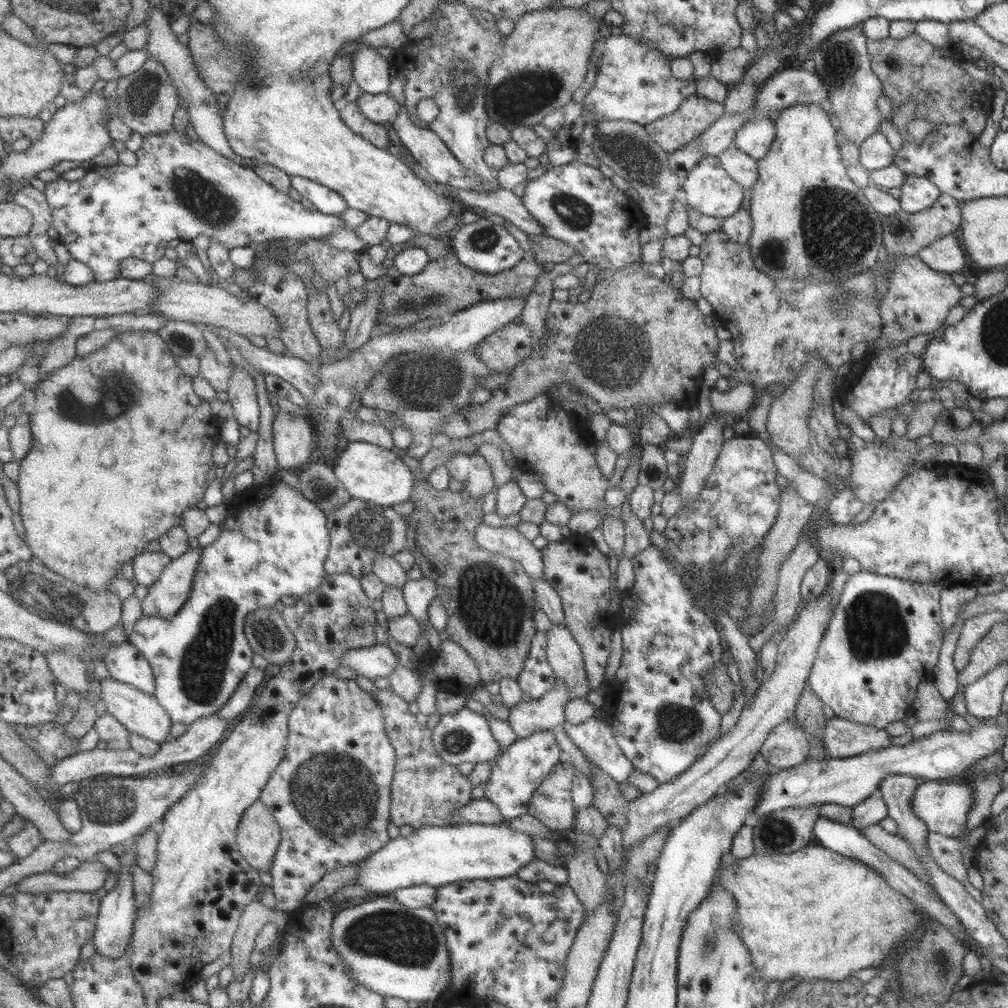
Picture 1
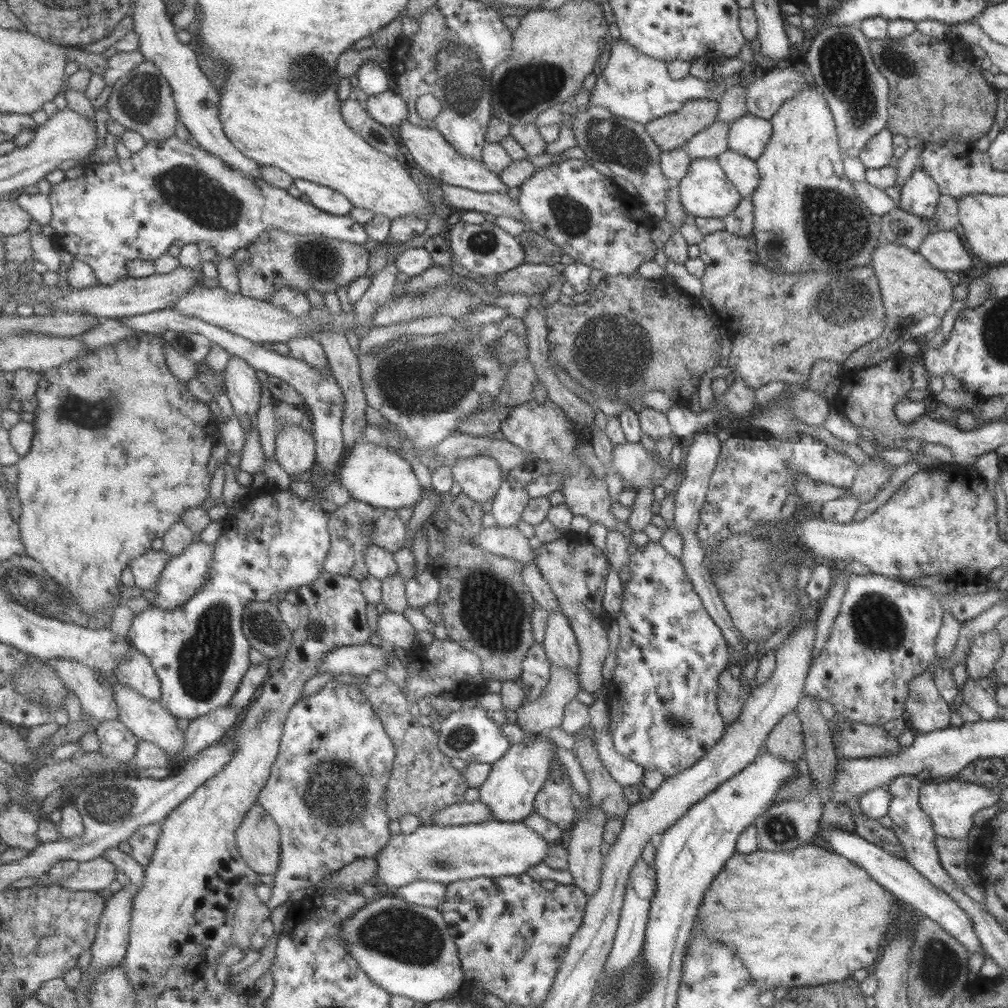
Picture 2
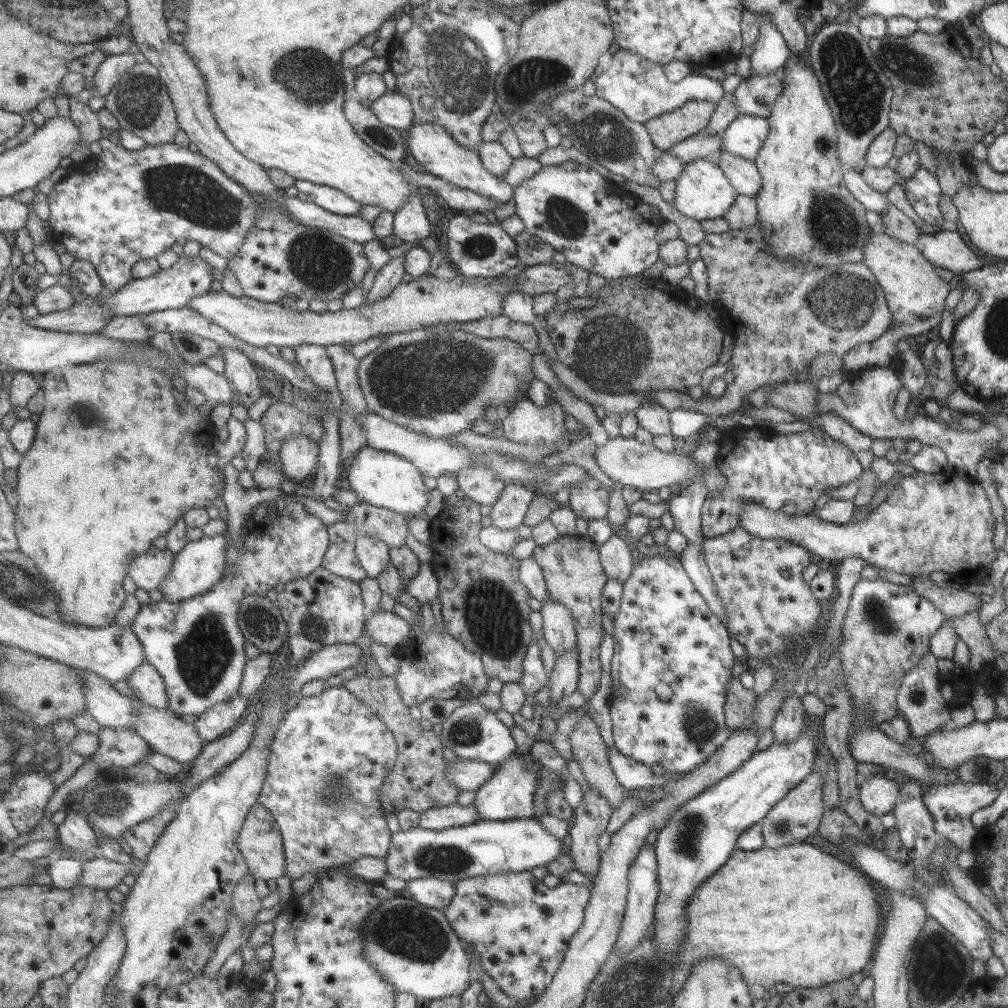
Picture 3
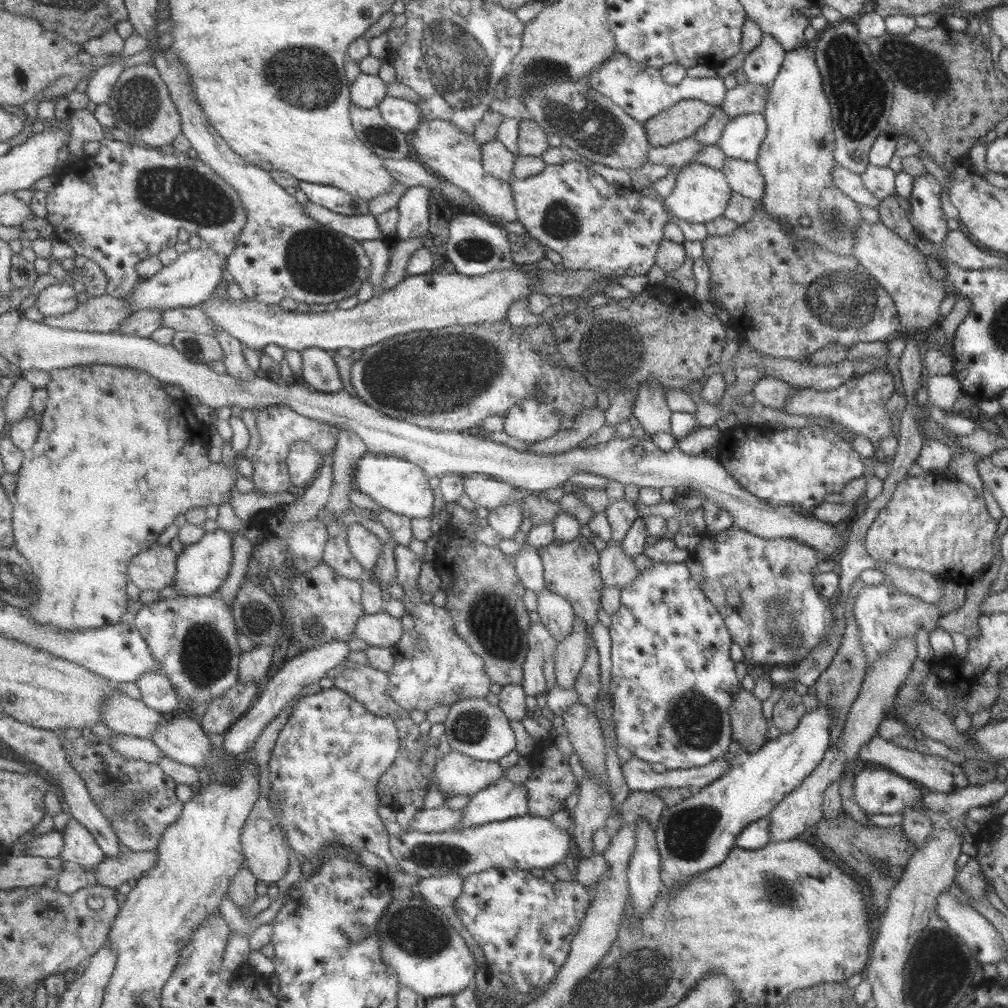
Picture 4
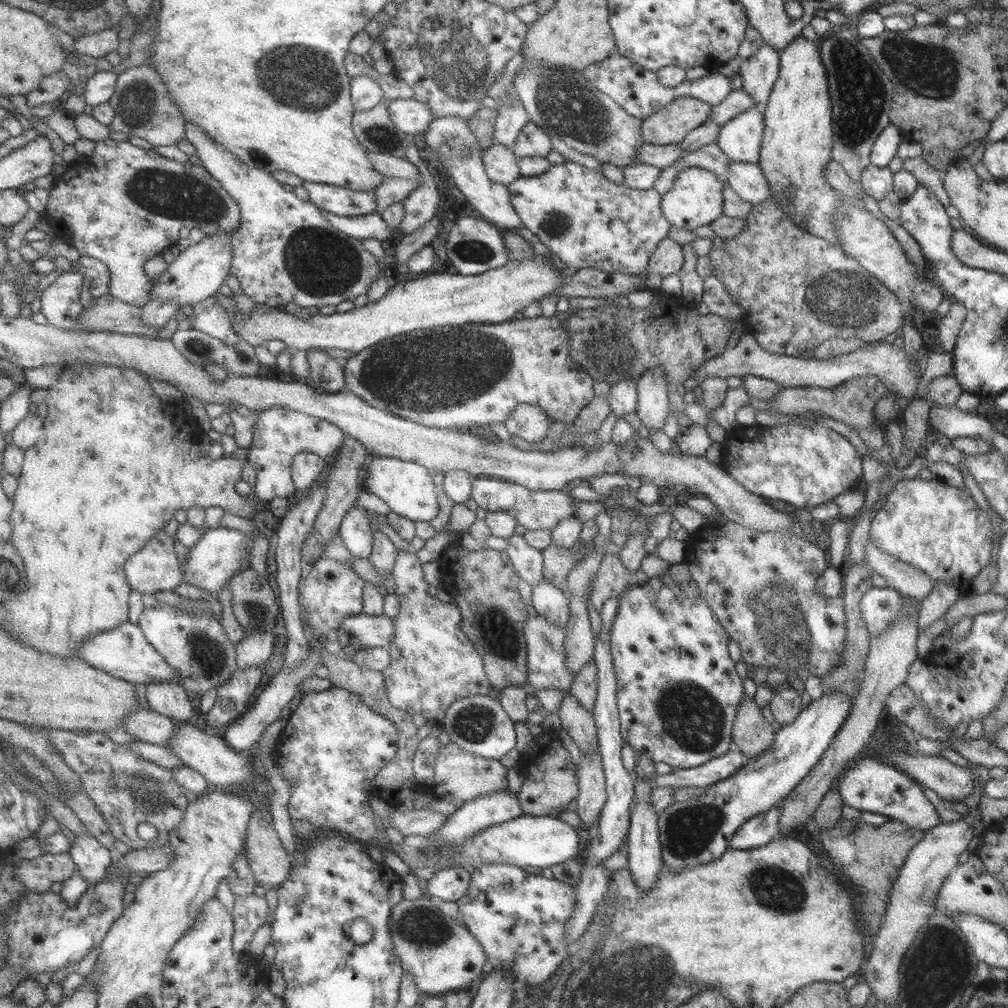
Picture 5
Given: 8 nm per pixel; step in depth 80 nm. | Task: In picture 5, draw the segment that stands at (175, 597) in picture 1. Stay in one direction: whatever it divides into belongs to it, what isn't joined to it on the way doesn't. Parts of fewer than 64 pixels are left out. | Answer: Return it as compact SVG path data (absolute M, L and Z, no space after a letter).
M226 527L209 528L203 538L190 548L190 557L182 564L184 582L217 594L230 578L239 570L249 568L247 558L251 547L251 539L244 537L238 530Z

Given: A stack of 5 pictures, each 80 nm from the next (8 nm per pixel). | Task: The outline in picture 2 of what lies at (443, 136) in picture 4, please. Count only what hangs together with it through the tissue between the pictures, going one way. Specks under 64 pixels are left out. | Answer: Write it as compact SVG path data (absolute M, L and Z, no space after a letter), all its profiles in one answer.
M405 120L398 124L398 132L400 142L411 154L413 163L436 182L440 181L449 186L460 186L474 191L507 193L508 187L497 174L492 173L483 163L479 164L472 158L459 156L434 128L415 126Z

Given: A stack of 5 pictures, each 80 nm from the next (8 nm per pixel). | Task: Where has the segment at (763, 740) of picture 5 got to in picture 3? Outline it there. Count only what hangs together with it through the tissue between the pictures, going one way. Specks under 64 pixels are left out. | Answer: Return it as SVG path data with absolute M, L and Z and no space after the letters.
M737 677L728 680L725 694L723 701L725 725L731 730L753 728L753 706L757 695L752 689L745 689Z

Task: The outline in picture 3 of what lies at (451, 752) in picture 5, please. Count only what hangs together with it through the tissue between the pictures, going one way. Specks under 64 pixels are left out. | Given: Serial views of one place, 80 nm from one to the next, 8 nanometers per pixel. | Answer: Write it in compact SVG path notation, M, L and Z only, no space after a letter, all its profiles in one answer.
M455 758L452 763L448 763L448 767L445 769L445 780L455 784L460 792L463 790L477 791L483 782L487 782L493 776L493 772L497 768L499 768L497 763L487 764Z

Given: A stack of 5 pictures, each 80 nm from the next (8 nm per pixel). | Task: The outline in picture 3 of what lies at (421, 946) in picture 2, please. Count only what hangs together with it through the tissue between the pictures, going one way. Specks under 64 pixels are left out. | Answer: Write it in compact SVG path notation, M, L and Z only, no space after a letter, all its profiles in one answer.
M404 895L396 896L379 902L371 912L367 913L360 926L362 926L360 940L362 940L364 961L374 972L393 985L396 994L411 994L421 1004L425 1004L447 996L460 996L474 977L470 969L470 959L467 957L462 942L455 936L440 909L419 904Z

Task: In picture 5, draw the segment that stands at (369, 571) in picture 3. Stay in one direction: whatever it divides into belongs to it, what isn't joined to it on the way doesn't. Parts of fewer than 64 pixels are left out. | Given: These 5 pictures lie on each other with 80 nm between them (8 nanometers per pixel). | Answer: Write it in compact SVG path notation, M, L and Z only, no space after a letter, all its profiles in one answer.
M354 502L339 524L345 551L354 558L368 558L373 548L373 533L365 515L366 511Z

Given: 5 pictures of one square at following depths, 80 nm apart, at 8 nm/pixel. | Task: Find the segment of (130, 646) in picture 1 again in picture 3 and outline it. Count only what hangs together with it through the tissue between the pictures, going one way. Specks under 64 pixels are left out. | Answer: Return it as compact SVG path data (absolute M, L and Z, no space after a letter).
M149 661L138 666L134 673L127 676L125 682L145 705L159 708L159 710L169 709L165 679Z

